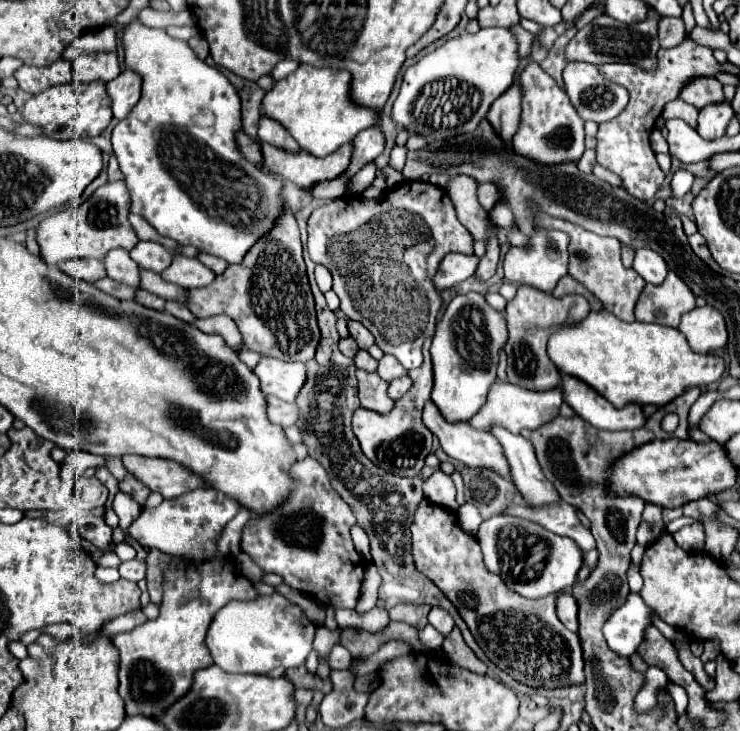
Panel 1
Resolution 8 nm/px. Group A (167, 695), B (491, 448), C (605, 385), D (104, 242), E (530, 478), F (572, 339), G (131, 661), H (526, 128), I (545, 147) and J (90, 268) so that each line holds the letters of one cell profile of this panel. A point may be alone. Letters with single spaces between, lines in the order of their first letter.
A G
B
C F
D
E
H I
J

